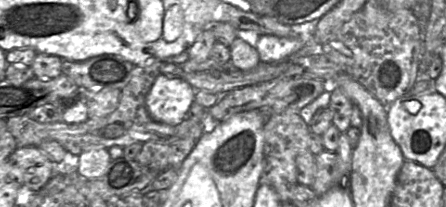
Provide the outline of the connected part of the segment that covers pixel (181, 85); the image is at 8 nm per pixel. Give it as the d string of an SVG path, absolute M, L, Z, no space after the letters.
M158 75L149 89L145 105L157 122L178 125L187 119L196 90L180 77Z

